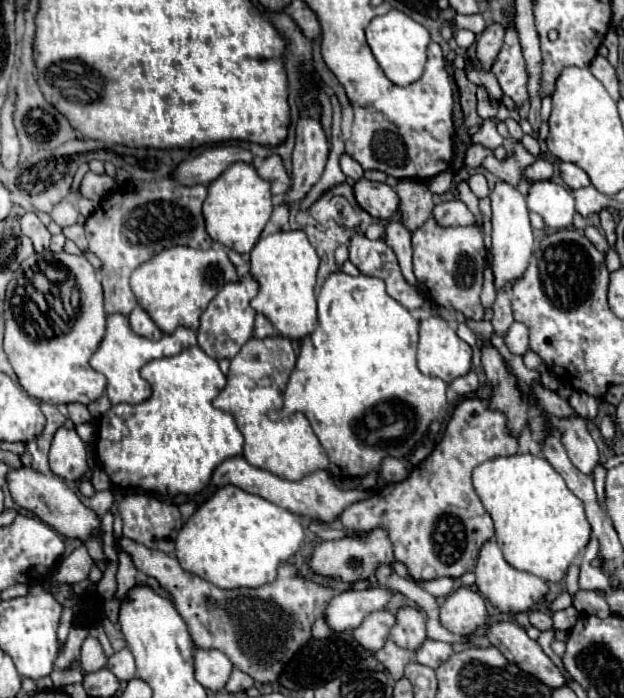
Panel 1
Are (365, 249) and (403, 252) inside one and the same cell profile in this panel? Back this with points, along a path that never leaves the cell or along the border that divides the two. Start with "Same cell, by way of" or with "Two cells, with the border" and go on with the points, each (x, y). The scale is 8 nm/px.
Two cells, with the border (385, 241), (395, 252), (399, 268), (405, 280), (411, 286), (416, 286)

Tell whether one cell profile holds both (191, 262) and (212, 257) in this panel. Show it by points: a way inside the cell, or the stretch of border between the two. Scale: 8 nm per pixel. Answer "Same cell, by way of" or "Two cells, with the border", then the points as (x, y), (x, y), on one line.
Same cell, by way of (201, 258)

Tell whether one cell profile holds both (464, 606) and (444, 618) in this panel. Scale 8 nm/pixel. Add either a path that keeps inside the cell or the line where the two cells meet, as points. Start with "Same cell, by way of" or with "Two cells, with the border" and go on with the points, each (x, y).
Same cell, by way of (457, 616)

